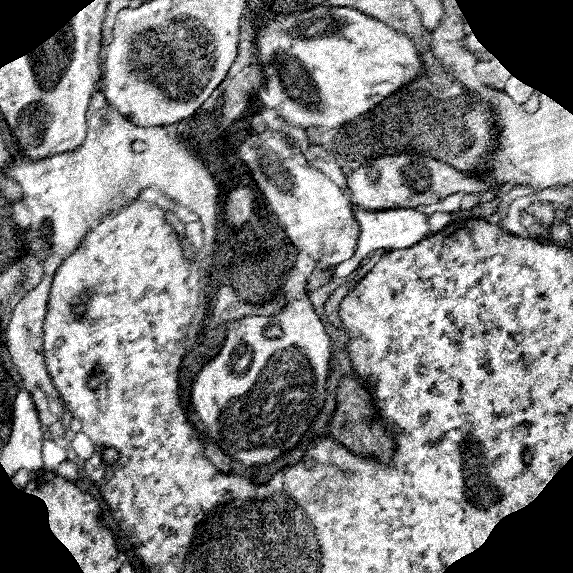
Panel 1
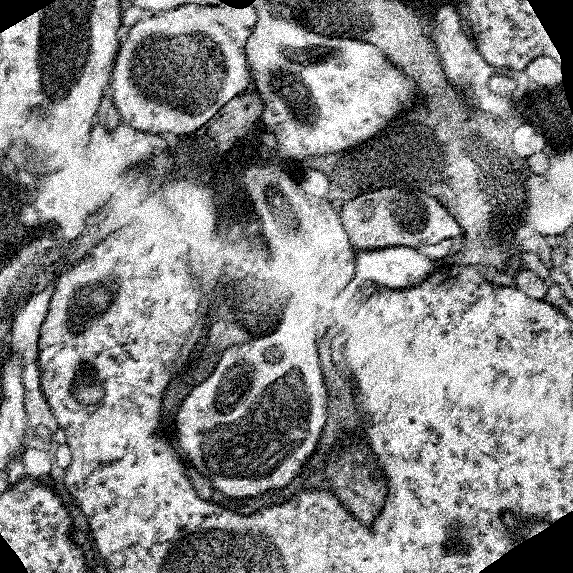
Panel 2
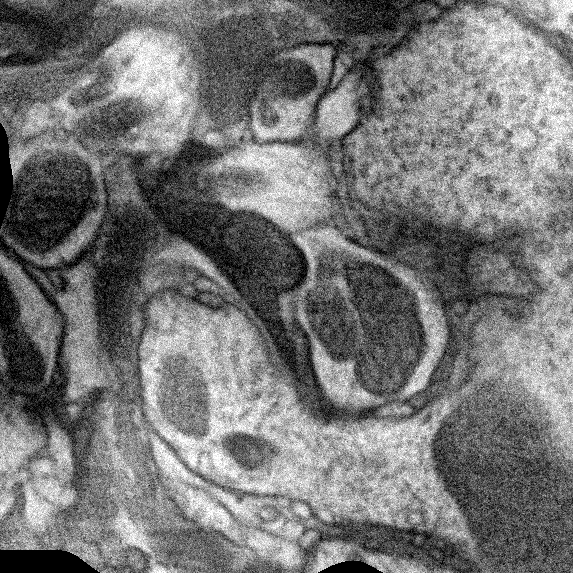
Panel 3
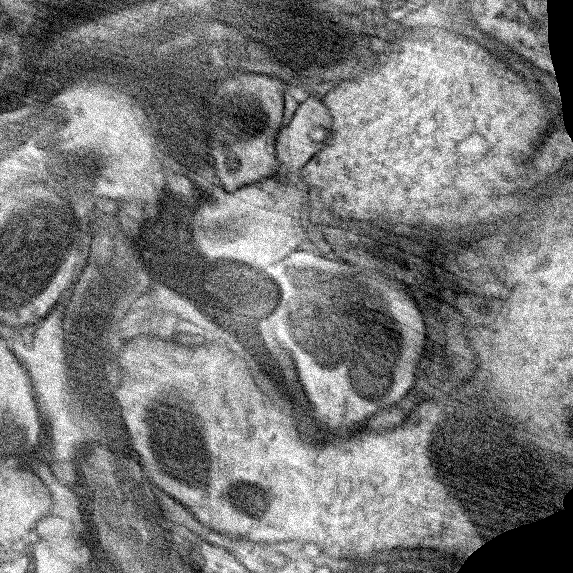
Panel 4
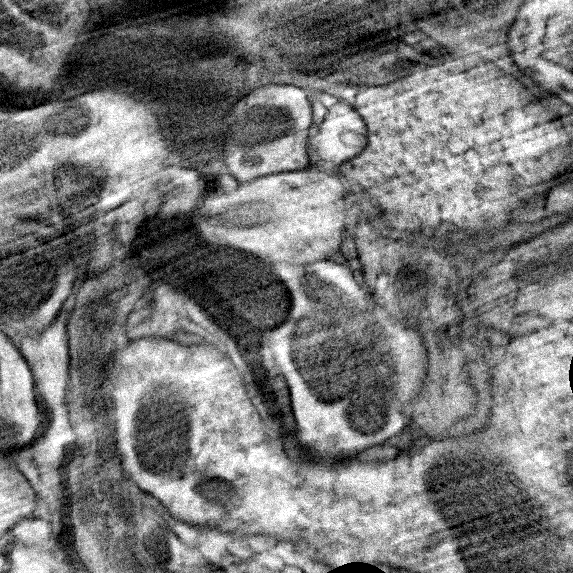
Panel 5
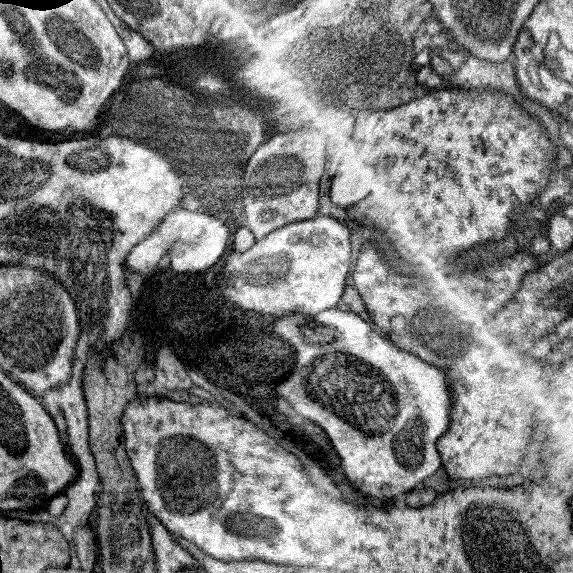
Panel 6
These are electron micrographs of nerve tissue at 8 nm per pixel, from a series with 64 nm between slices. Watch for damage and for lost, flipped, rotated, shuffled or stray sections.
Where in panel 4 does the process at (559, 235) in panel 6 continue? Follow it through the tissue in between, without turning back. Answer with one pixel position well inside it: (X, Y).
(562, 144)

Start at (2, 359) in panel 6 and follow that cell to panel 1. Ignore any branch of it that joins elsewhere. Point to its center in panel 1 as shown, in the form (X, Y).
(168, 56)

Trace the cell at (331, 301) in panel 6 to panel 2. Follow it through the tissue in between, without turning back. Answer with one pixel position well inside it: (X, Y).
(313, 255)

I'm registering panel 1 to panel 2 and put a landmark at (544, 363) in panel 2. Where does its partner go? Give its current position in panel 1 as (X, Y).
(564, 308)

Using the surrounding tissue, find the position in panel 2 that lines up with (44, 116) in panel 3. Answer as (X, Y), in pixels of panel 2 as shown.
(243, 22)

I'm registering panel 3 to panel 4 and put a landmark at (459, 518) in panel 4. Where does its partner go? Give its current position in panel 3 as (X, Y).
(455, 511)

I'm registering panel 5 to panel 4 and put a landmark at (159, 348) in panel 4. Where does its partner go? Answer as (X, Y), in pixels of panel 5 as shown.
(160, 348)

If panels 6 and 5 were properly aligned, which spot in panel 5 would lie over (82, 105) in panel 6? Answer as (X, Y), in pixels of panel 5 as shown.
(51, 65)

